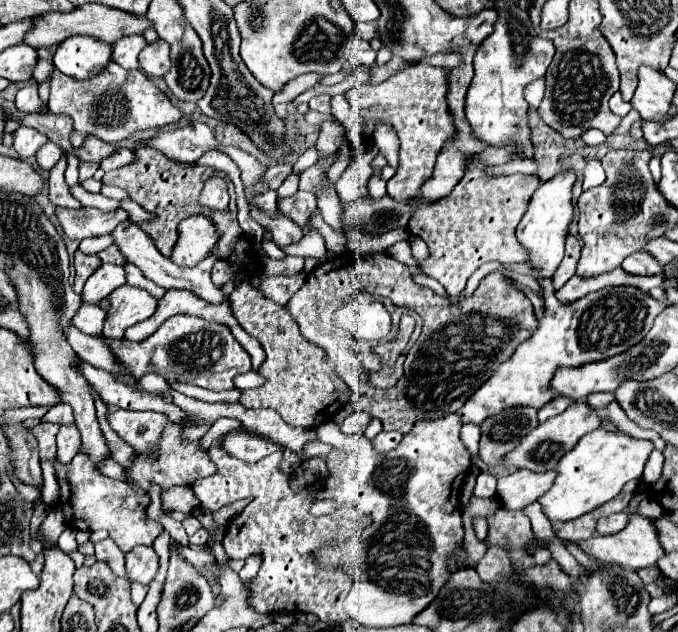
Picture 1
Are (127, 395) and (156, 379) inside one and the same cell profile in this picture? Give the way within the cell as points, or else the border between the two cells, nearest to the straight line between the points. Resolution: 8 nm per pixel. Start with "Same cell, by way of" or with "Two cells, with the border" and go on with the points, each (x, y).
Two cells, with the border (137, 385), (140, 387), (140, 390), (142, 392), (145, 392), (146, 394), (153, 394), (156, 396), (165, 397)

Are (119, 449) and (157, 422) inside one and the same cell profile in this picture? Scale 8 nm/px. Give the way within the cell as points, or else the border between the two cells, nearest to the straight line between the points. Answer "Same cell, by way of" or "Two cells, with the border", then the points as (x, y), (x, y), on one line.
Two cells, with the border (108, 405), (108, 414), (106, 414), (108, 424), (110, 424), (112, 430), (120, 435), (120, 438), (124, 439), (134, 448), (136, 456)

